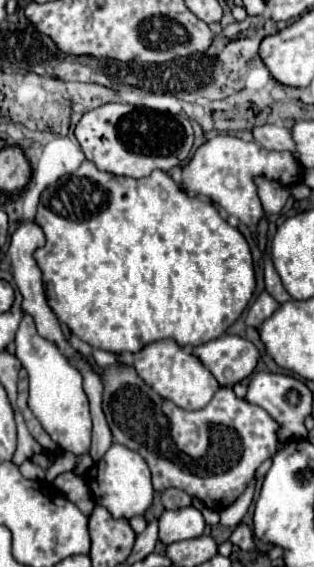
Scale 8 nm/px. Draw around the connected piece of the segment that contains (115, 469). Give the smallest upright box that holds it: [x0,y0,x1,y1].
[85,443,153,519]

